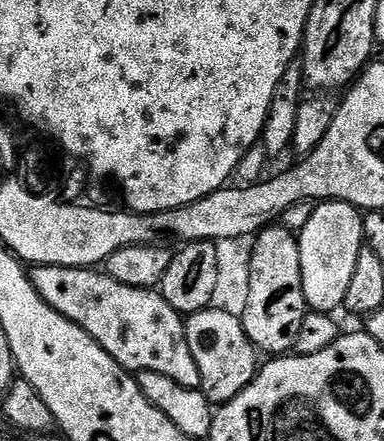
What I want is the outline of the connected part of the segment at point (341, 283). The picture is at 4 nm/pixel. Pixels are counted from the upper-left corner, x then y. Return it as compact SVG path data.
M321 201L316 204L317 207L309 215L309 220L305 223L305 228L299 231L299 238L297 244L299 245L299 257L301 258L301 284L303 285L303 293L305 294L305 302L312 310L319 311L322 313L333 313L336 312L336 307L340 308L344 304L347 285L351 283L351 273L355 271L355 261L359 259L359 253L363 244L366 242L365 238L365 225L363 222L363 215L360 210L356 207L352 207L350 203L339 203L336 201Z

